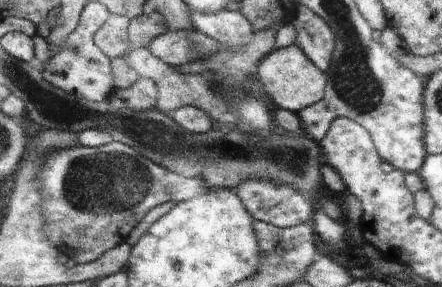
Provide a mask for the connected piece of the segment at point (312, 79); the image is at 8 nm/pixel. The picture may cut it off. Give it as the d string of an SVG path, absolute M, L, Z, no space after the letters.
M290 45L275 48L259 61L256 78L262 85L262 90L270 94L274 106L297 113L303 108L316 104L324 98L326 75L298 48Z

